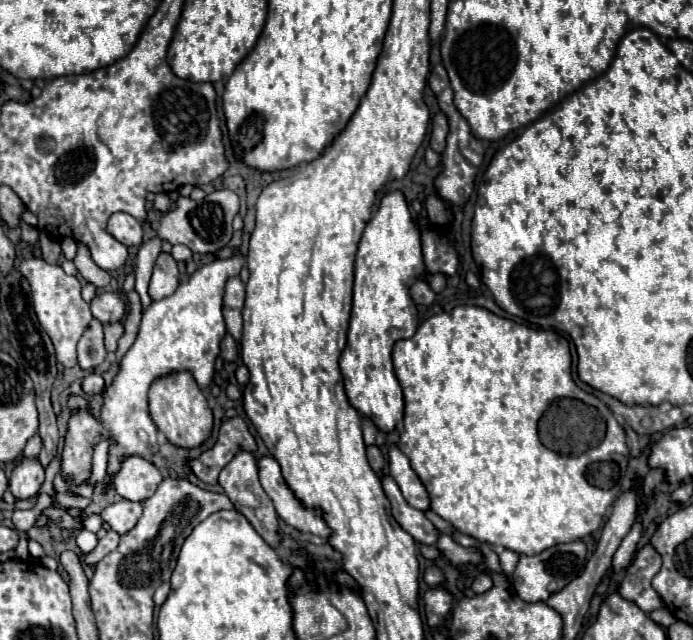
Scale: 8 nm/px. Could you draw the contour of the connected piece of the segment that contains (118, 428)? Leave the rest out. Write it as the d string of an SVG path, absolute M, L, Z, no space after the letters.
M236 254L228 260L216 260L212 264L206 264L198 268L188 282L180 284L172 296L152 302L144 310L136 342L120 360L120 368L114 374L112 384L102 390L100 418L94 418L86 398L82 396L68 398L70 420L68 420L64 450L60 454L64 482L68 482L70 486L80 486L90 480L94 446L104 438L110 440L106 474L116 474L120 470L122 460L130 454L142 454L142 452L148 456L158 454L158 430L150 418L148 402L146 402L148 388L154 380L184 370L192 372L200 388L206 388L212 382L218 346L222 336L226 334L226 324L222 318L224 284L228 278L238 276L242 266L244 266L242 254Z

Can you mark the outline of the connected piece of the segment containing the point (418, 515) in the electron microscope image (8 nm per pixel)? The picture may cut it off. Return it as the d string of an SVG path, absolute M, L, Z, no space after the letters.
M382 474L380 480L382 480L384 494L386 494L386 498L390 500L390 512L392 512L392 516L396 518L396 522L398 522L406 532L410 532L418 542L436 542L436 540L438 540L438 530L436 530L436 528L432 526L432 522L424 516L424 512L412 508L412 506L404 500L398 484L396 484L390 476L384 476L384 474Z

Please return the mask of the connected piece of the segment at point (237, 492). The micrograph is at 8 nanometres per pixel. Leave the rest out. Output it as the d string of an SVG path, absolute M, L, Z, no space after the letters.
M236 452L236 456L222 468L220 476L218 476L218 484L224 488L226 496L232 500L232 504L248 518L248 522L254 526L254 530L270 544L270 546L278 546L280 542L280 526L278 526L278 514L276 508L272 504L272 500L268 498L268 494L264 492L264 488L260 486L258 480L258 466L256 466L256 458L252 452Z

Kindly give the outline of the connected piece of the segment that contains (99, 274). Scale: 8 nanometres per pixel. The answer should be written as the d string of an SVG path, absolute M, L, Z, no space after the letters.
M78 244L78 254L74 258L74 264L76 264L78 272L94 286L106 286L110 282L110 274L94 264L94 260L90 258L90 252L84 244Z

